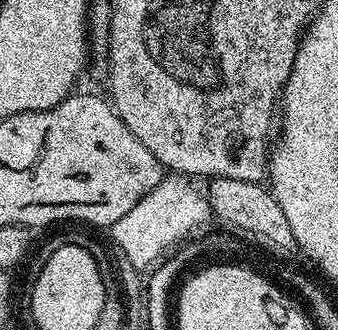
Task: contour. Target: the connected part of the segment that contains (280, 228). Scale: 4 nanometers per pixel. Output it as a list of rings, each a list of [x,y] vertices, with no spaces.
[[[215,177],[208,182],[207,196],[213,208],[214,218],[222,221],[226,230],[232,231],[242,242],[250,241],[261,249],[266,249],[273,257],[298,256],[297,240],[291,232],[291,223],[287,223],[287,215],[283,215],[283,207],[275,199],[275,195],[264,184],[243,179],[227,179]]]

